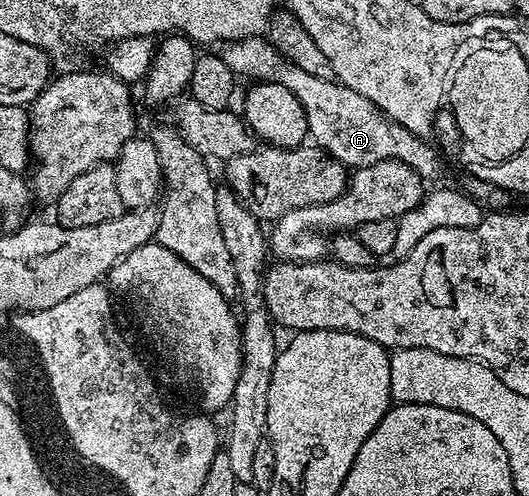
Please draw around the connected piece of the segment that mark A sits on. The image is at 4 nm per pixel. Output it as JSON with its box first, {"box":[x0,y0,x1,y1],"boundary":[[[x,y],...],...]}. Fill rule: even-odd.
{"box":[221,37,443,180],"boundary":[[[266,37],[242,38],[236,42],[225,42],[221,46],[221,57],[237,76],[260,78],[260,83],[289,88],[307,110],[309,138],[320,150],[326,150],[348,168],[373,166],[385,160],[397,160],[409,164],[424,180],[435,178],[443,170],[439,154],[427,143],[426,137],[414,134],[397,124],[377,109],[361,92],[339,85],[329,78],[309,76],[301,68],[282,57],[275,45]]]}

